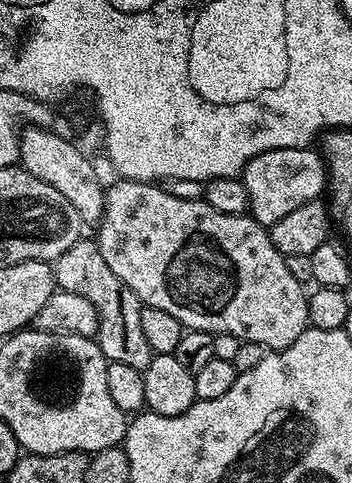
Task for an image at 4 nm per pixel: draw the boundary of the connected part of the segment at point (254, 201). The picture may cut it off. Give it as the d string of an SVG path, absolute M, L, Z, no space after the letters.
M308 147L274 149L254 157L244 166L242 180L252 218L271 228L301 205L320 199L326 191L326 168L321 152Z

